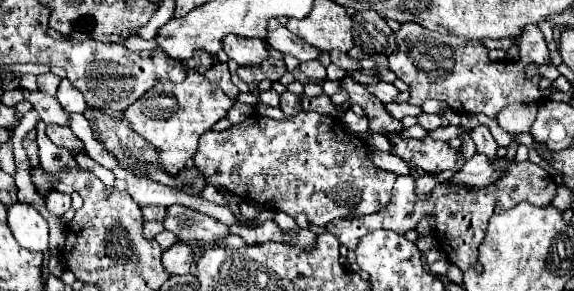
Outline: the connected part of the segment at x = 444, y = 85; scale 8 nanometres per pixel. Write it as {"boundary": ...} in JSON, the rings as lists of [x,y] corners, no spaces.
{"boundary":[[[403,24],[395,32],[397,48],[389,56],[389,70],[409,86],[409,104],[421,106],[427,98],[435,98],[445,102],[459,114],[487,114],[495,118],[499,110],[513,102],[539,102],[541,90],[537,86],[539,78],[527,78],[525,66],[529,64],[529,56],[533,64],[541,64],[535,58],[539,56],[537,42],[535,52],[527,52],[517,62],[491,62],[487,60],[487,52],[483,42],[469,42],[465,38],[433,34],[417,24]]]}

